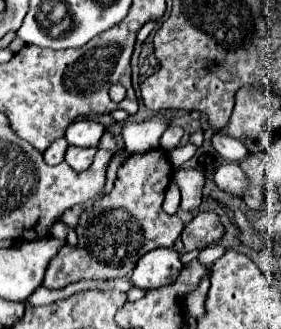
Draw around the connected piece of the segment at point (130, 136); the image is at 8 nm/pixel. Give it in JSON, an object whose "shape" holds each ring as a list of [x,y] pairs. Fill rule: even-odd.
{"shape":[[[166,112],[166,116],[154,116],[146,122],[132,122],[126,120],[120,136],[124,140],[124,148],[132,152],[146,152],[150,148],[158,148],[158,138],[172,122],[172,112]]]}

